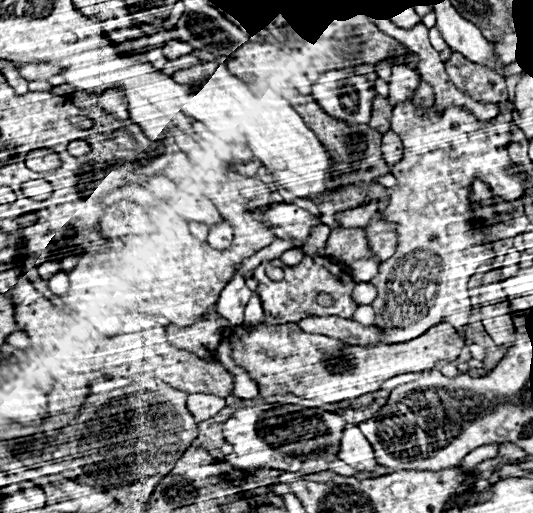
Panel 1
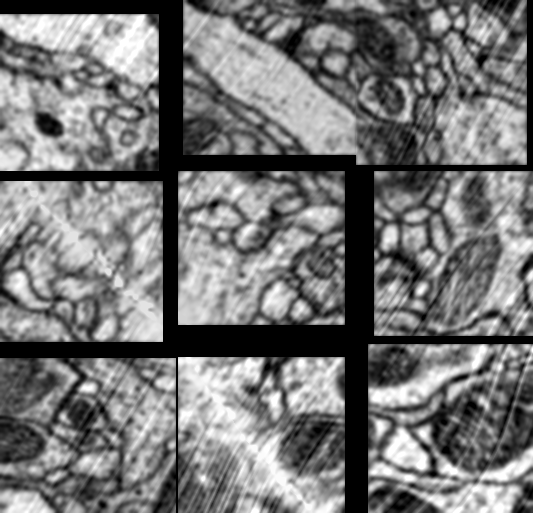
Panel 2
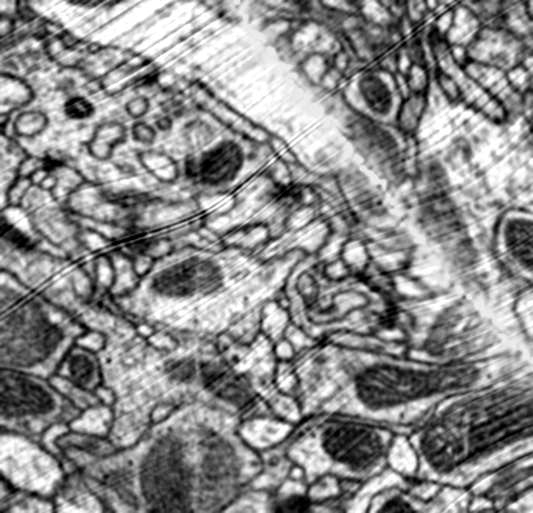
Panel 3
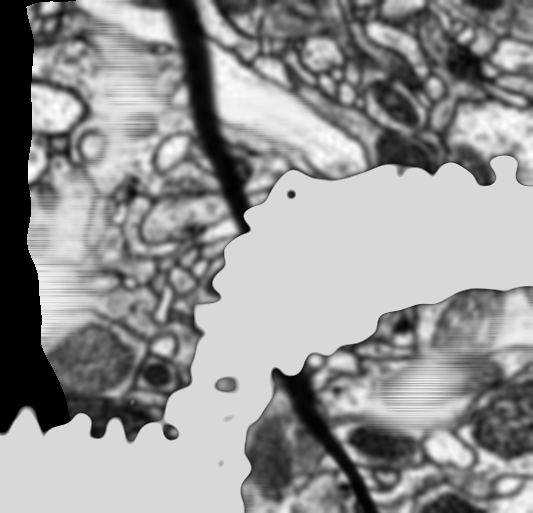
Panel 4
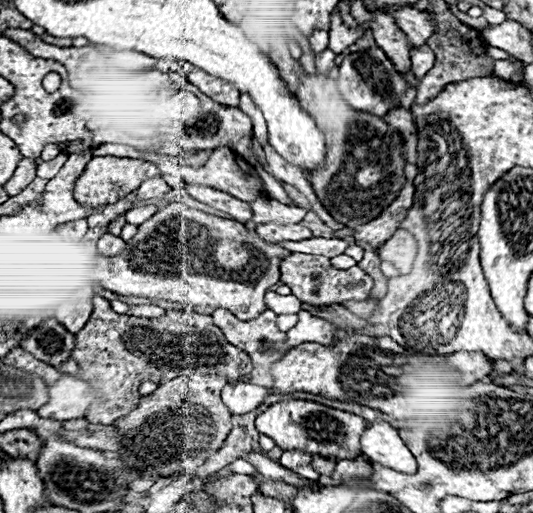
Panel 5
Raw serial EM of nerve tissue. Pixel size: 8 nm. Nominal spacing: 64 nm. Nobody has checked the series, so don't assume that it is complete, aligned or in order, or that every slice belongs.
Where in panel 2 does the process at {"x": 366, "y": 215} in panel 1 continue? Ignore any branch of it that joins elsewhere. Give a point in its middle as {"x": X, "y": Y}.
{"x": 416, "y": 216}

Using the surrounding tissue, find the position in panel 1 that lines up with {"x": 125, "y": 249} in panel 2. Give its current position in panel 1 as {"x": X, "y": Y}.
{"x": 91, "y": 218}

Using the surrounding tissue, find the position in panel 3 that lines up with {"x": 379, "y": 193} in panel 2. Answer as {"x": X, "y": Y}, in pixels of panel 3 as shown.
{"x": 351, "y": 203}

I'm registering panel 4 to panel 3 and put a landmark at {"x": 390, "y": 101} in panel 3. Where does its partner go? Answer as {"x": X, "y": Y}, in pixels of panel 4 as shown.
{"x": 416, "y": 115}

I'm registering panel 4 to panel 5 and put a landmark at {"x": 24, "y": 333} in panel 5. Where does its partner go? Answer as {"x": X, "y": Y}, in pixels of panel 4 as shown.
{"x": 127, "y": 372}

